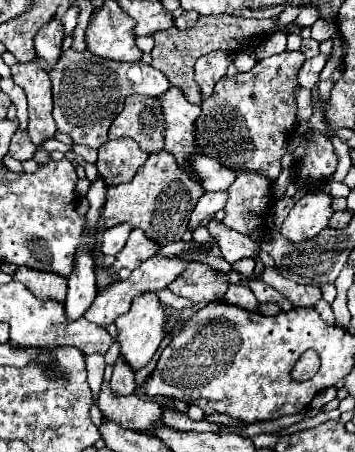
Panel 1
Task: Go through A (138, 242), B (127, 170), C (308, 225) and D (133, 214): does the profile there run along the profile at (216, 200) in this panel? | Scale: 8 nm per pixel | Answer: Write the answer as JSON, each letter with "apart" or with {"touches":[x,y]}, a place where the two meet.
{"A":"apart","B":"apart","C":"apart","D":{"touches":[193,209]}}

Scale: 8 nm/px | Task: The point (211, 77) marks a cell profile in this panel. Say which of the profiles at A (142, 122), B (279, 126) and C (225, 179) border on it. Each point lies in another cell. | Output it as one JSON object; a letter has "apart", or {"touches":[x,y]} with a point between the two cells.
{"A":"apart","B":{"touches":[214,87]},"C":"apart"}

